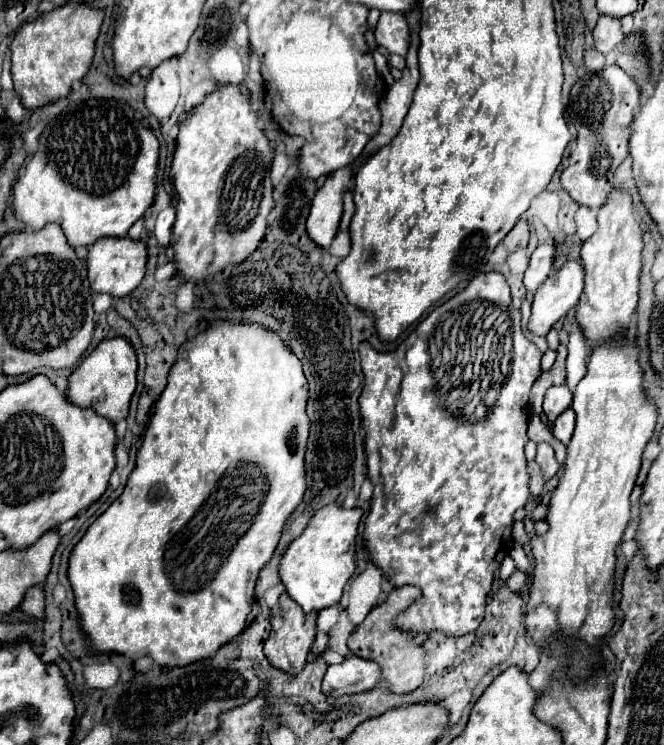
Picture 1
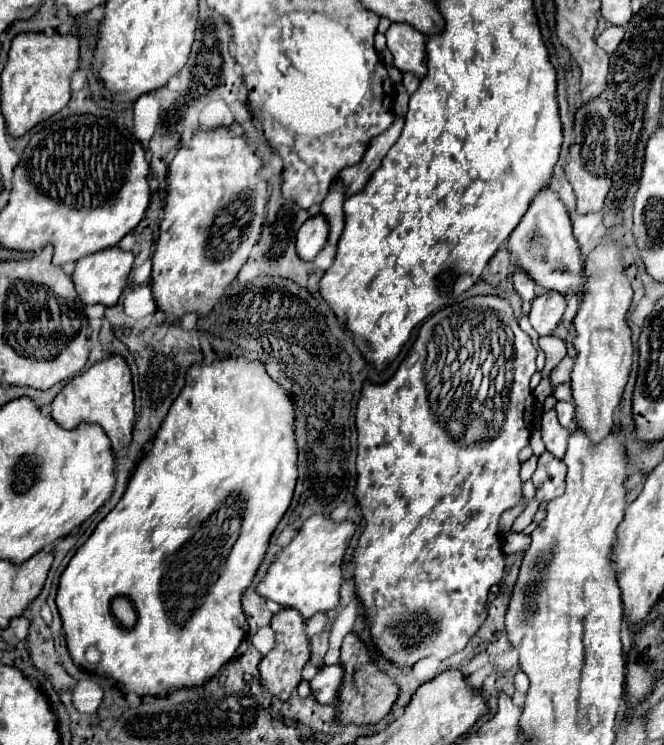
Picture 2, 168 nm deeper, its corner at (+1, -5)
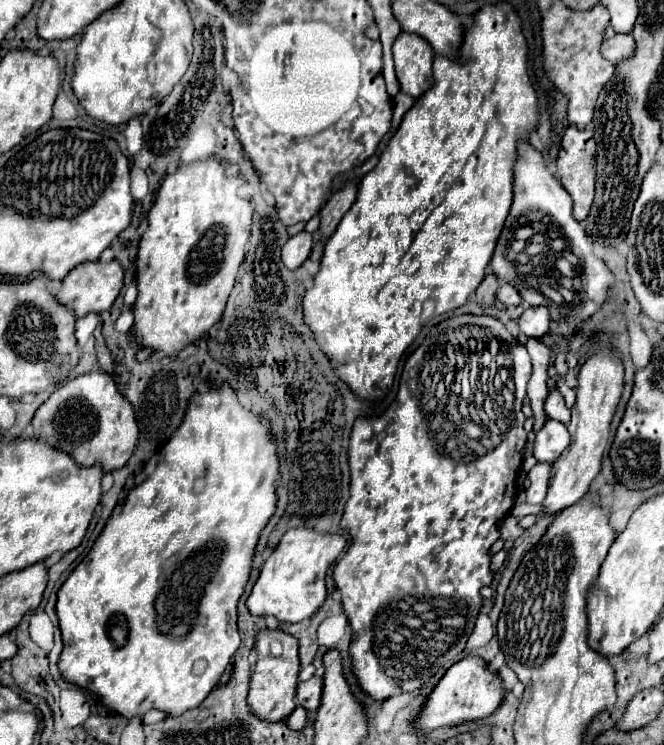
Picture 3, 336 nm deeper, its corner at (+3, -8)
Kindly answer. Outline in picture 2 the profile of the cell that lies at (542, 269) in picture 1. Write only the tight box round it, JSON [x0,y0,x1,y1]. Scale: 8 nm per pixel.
[513,271,537,301]

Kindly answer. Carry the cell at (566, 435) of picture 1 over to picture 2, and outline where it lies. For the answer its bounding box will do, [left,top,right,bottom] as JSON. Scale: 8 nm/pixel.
[555,401,575,429]

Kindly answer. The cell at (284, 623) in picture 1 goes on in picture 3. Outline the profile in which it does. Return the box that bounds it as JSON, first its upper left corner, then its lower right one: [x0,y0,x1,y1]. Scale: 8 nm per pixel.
[249,628,299,722]

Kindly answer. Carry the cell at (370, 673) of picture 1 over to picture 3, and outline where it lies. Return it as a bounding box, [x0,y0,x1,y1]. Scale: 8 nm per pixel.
[297,676,323,714]

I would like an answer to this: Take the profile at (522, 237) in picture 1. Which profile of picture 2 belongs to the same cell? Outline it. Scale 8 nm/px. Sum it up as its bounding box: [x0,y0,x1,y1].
[483,249,511,285]

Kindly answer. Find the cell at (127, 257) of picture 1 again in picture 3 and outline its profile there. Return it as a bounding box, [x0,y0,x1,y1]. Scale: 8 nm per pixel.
[57,260,123,318]

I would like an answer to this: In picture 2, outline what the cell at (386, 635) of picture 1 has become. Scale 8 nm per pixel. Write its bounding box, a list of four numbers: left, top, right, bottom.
[335,633,399,725]

